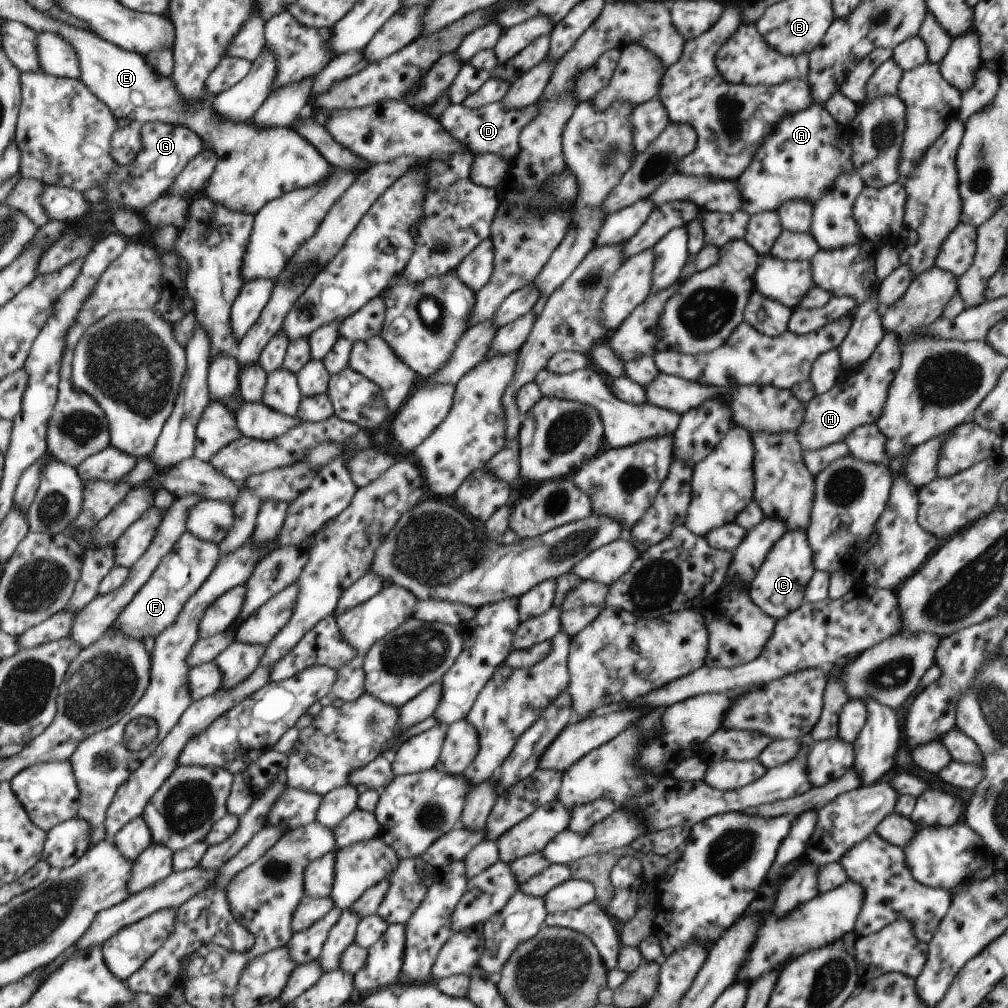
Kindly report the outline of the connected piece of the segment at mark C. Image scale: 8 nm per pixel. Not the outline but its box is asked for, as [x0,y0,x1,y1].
[747,531,816,622]

